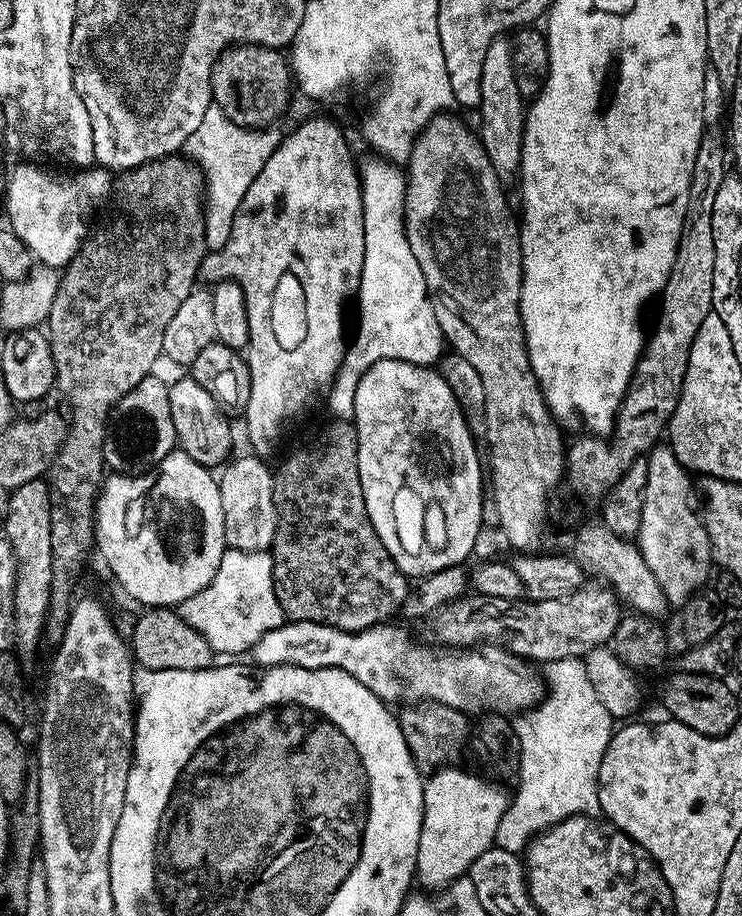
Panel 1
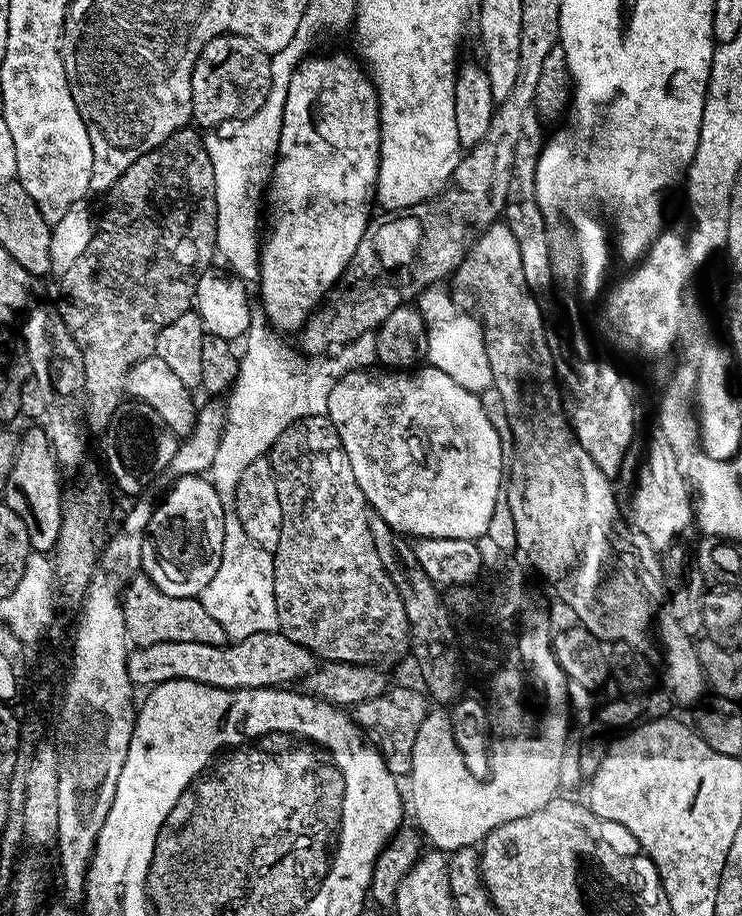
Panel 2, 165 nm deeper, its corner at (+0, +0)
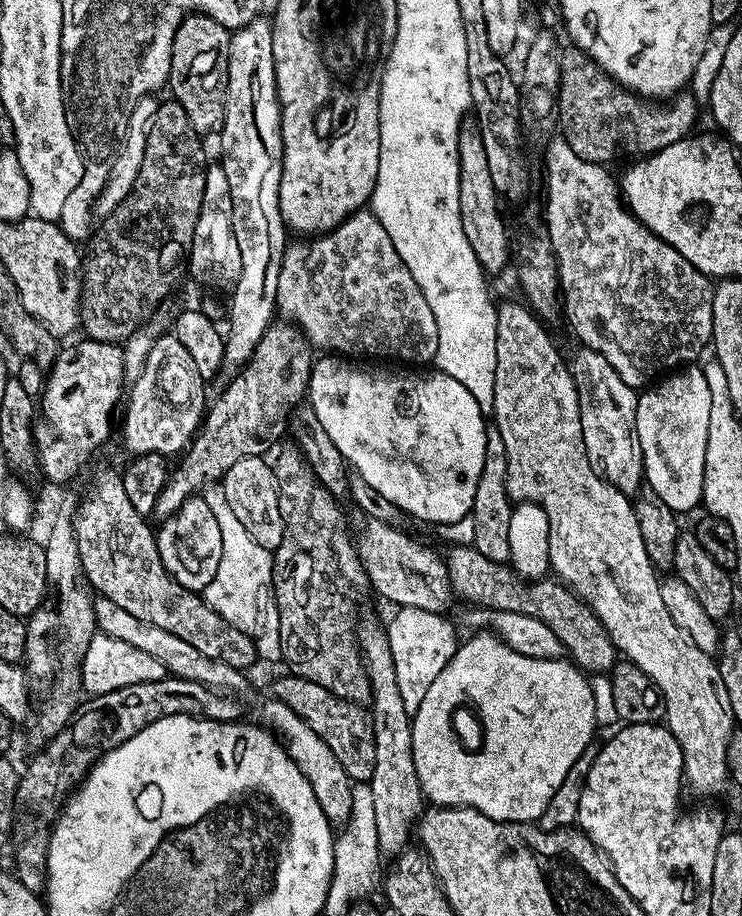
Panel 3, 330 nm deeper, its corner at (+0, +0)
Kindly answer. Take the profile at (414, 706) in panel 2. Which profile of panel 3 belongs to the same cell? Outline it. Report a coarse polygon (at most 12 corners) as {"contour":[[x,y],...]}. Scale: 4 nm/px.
{"contour":[[291,674],[271,695],[290,706],[349,780],[371,781],[369,713]]}

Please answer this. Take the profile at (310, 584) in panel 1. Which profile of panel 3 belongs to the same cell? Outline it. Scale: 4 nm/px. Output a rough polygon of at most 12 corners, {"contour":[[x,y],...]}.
{"contour":[[275,453],[272,558],[291,675],[364,706],[351,596],[369,587],[337,499]]}

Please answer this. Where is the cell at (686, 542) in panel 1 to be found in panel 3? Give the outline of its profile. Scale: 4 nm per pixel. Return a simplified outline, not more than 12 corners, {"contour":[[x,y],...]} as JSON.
{"contour":[[602,354],[570,360],[594,474],[623,496],[644,480],[637,389]]}

